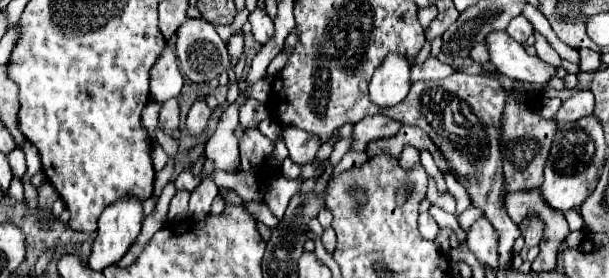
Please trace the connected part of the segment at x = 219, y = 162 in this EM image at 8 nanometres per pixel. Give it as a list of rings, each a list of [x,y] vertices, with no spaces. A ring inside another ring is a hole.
[[[240,93],[237,100],[223,112],[221,122],[217,124],[215,134],[205,144],[205,154],[215,162],[215,168],[231,172],[235,170],[239,158],[239,142],[233,134],[235,126],[239,124],[239,107],[249,99]]]

